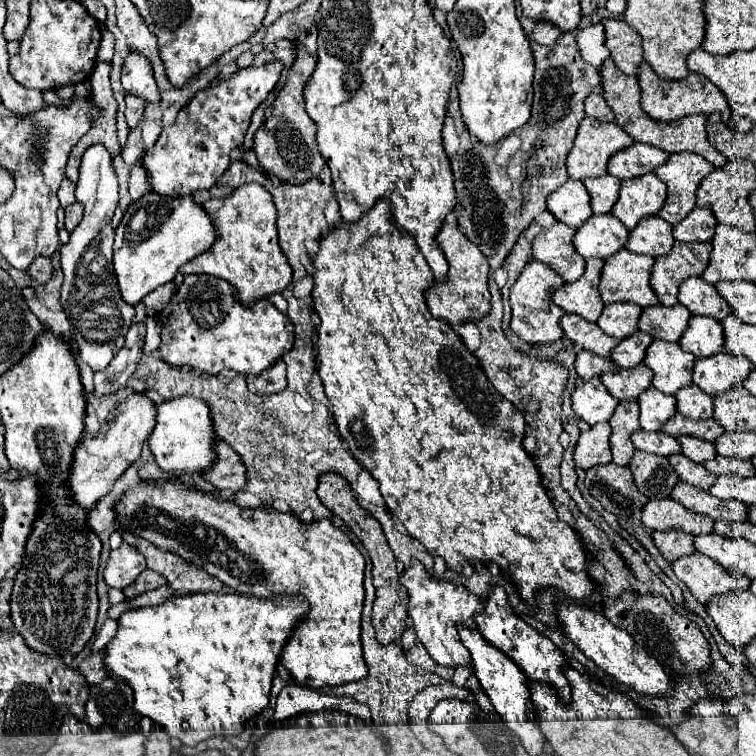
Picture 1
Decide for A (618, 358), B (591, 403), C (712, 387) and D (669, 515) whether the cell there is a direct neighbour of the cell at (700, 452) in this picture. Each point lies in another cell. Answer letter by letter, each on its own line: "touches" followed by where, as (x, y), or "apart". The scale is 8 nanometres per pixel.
A: apart
B: apart
C: apart
D: apart

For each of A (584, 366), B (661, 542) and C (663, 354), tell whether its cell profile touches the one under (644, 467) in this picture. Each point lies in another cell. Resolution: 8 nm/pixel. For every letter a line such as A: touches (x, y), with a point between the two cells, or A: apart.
A: apart
B: apart
C: apart

